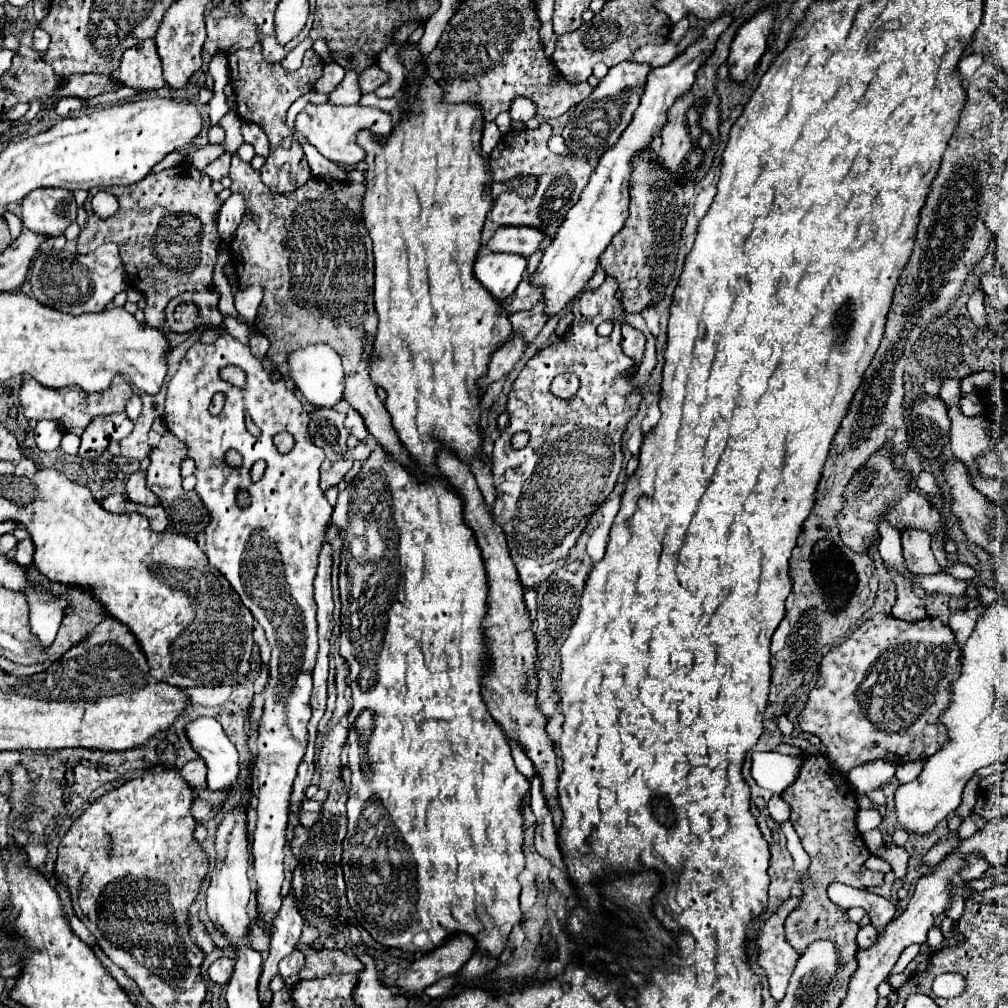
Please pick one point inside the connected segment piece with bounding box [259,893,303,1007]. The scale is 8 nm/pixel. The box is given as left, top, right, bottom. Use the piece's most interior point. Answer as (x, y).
(288, 924)

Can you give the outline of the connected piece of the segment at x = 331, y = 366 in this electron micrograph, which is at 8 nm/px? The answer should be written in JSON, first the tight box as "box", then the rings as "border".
{"box":[287,345,343,407],"border":[[[309,345],[303,347],[287,359],[289,379],[293,381],[295,389],[315,407],[333,407],[337,401],[343,399],[343,367],[341,357],[329,345]]]}

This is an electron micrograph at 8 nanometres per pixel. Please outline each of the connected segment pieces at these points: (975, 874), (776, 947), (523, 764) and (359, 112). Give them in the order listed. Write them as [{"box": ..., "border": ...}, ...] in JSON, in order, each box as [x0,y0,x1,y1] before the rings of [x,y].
[{"box":[959,857,989,881],"border":[[[967,857],[967,865],[959,869],[959,875],[963,881],[971,881],[971,879],[979,879],[987,869],[989,865],[987,861],[983,861],[983,857]]]},{"box":[759,897,799,1001],"border":[[[789,897],[777,911],[771,915],[763,925],[761,925],[761,935],[759,935],[759,965],[767,971],[769,987],[771,987],[771,997],[775,1001],[783,999],[783,993],[787,991],[789,977],[795,969],[795,961],[799,955],[791,945],[785,941],[785,931],[783,923],[787,915],[799,905],[797,897]]]},{"box":[509,741,537,777],"border":[[[509,741],[509,745],[511,745],[511,749],[513,749],[513,759],[515,759],[515,765],[517,765],[517,769],[525,775],[525,777],[533,777],[537,771],[535,771],[535,767],[533,767],[533,763],[531,763],[531,759],[523,753],[523,747],[519,745],[519,741]]]},{"box":[295,103,393,165],"border":[[[325,103],[321,107],[307,105],[295,119],[295,129],[327,159],[341,163],[341,165],[357,165],[359,161],[365,159],[363,147],[357,143],[357,133],[367,129],[371,131],[377,139],[387,139],[393,131],[393,117],[383,113],[381,109],[375,107],[363,107],[359,103],[355,105],[331,105]]]}]

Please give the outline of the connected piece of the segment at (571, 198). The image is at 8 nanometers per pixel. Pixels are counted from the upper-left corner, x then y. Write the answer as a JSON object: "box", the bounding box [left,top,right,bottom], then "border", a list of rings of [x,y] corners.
{"box":[489,123,591,239],"border":[[[543,123],[539,129],[523,129],[523,131],[513,131],[507,133],[493,153],[489,155],[491,169],[493,169],[493,181],[497,183],[509,183],[515,177],[521,175],[531,175],[537,179],[537,189],[531,199],[523,199],[517,191],[503,191],[491,209],[491,219],[497,225],[531,225],[541,229],[547,239],[553,239],[559,225],[565,221],[567,211],[579,201],[581,191],[585,189],[589,175],[591,175],[591,165],[587,159],[579,157],[569,157],[569,155],[555,155],[547,147],[547,139],[551,137],[551,127]]]}

